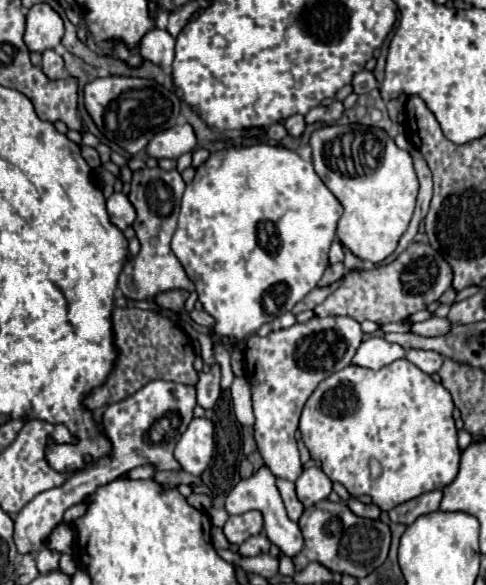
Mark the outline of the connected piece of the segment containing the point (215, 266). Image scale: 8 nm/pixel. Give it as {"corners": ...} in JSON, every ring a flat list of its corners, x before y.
{"corners":[[256,144,256,146,236,146,236,148,228,148,228,150,210,154,210,158,200,168,196,168,196,176,194,176,192,184,186,186,180,216,178,216,178,228,176,228,176,234,172,236,172,250,174,250,176,258,180,260,180,264,184,266,188,278,196,284,196,292,198,292,198,298,200,298,204,310,216,318,216,324,214,324,216,336,212,336,212,342,220,344,222,336,228,336,234,342,242,342,244,338,254,334,264,322,272,322,278,316,282,316,284,312,290,312,296,302,300,302,312,288,316,288,316,284,320,282,320,278,328,266,328,248,334,240,334,232,336,232,336,224,338,224,340,216,342,216,342,204,318,178,318,174,314,172,314,166,310,162,302,160,296,152,292,152,288,148]]}

